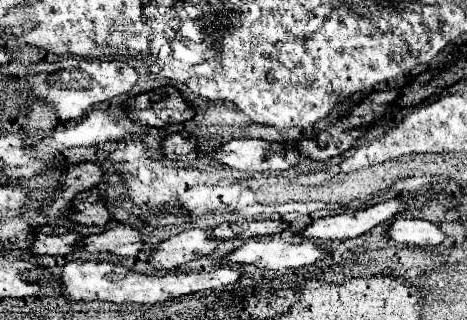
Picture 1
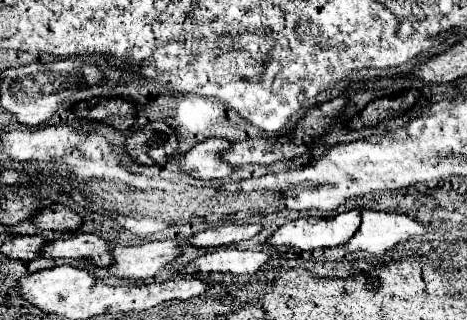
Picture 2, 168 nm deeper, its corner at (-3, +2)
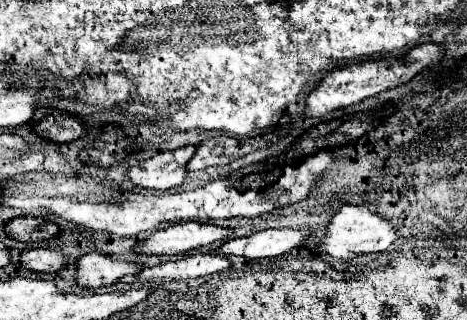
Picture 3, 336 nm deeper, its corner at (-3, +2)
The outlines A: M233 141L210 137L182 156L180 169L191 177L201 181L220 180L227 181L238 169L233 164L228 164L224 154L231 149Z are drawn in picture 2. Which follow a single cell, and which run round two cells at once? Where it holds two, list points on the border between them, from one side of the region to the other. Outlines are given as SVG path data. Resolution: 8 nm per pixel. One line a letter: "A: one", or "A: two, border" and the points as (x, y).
A: one

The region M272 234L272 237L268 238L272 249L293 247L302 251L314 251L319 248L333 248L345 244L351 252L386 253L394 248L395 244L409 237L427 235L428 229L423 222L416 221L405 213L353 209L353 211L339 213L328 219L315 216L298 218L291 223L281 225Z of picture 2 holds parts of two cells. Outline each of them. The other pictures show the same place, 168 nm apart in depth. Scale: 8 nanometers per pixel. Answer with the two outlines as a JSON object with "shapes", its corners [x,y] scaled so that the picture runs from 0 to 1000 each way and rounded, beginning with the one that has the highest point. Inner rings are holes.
{"shapes":[[[[756,653],[717,678],[649,678],[602,703],[574,759],[582,778],[627,772],[647,784],[737,766],[773,703],[773,656]]],[[[773,656],[773,703],[739,766],[752,788],[827,791],[876,741],[914,734],[906,694],[867,666]]]]}

